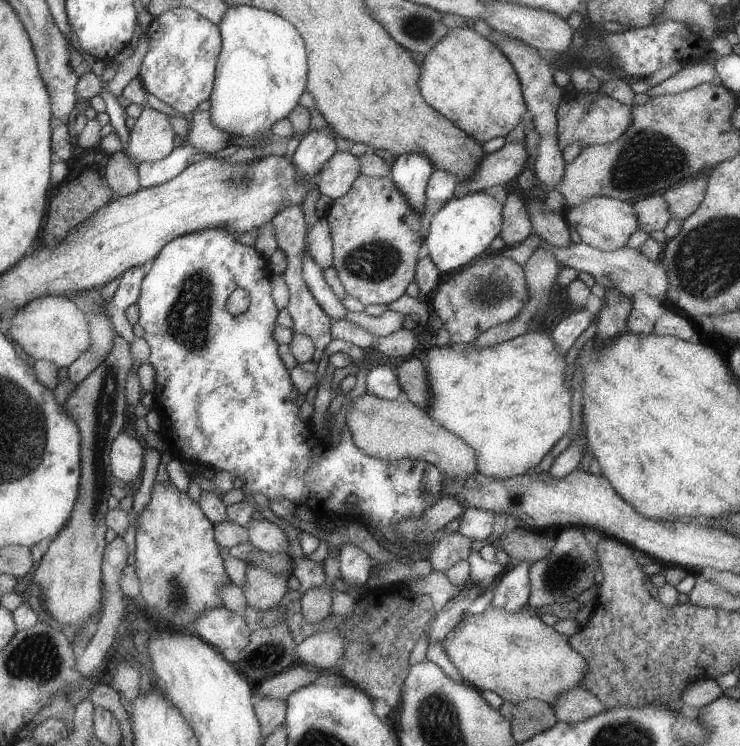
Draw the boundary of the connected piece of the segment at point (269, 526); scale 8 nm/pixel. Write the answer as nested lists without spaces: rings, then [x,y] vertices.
[[[264,519],[250,522],[247,528],[248,538],[257,549],[268,554],[280,554],[280,552],[290,554],[289,538],[277,524]]]

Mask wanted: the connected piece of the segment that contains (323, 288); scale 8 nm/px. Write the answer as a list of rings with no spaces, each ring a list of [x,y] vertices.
[[[302,252],[302,260],[304,260],[304,280],[307,282],[308,288],[311,289],[312,296],[315,296],[331,319],[342,320],[348,314],[348,310],[343,301],[336,296],[334,288],[324,278],[323,268],[316,264],[308,252]]]

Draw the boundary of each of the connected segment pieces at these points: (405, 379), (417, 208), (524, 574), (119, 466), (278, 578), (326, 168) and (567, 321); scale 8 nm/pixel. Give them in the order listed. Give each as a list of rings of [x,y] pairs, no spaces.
[[[413,355],[404,360],[397,368],[398,380],[403,388],[404,396],[423,409],[428,408],[430,386],[424,364]]]
[[[420,152],[400,154],[393,161],[388,177],[392,184],[404,194],[408,204],[412,204],[412,210],[422,216],[427,214],[427,184],[436,171],[436,164],[428,160],[428,156]]]
[[[522,560],[519,565],[508,567],[495,581],[496,592],[491,606],[514,612],[526,606],[530,598],[530,566],[532,562]]]
[[[124,430],[119,433],[111,452],[112,474],[128,486],[137,486],[145,470],[144,448],[139,437],[132,437]]]
[[[248,566],[244,585],[247,605],[258,610],[276,608],[290,591],[289,579],[288,574],[272,574],[270,570]]]
[[[337,150],[334,156],[315,174],[318,190],[334,201],[344,196],[360,176],[360,158]]]
[[[585,308],[563,318],[551,334],[552,340],[555,340],[556,344],[560,346],[560,354],[566,356],[578,336],[596,320],[596,316]]]

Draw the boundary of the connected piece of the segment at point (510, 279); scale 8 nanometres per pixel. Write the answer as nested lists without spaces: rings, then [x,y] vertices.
[[[488,254],[476,257],[452,276],[443,278],[432,298],[434,315],[438,315],[450,333],[450,342],[466,344],[489,328],[510,322],[522,312],[526,304],[528,285],[524,268],[513,259],[498,256],[486,260]]]

